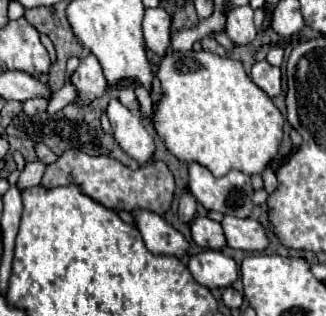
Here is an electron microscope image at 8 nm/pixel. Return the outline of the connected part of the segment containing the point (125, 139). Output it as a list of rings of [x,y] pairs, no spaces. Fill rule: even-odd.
[[[118,99],[110,101],[106,115],[108,115],[110,123],[112,123],[114,139],[118,141],[118,145],[132,159],[136,159],[140,165],[146,165],[152,159],[156,147],[154,147],[152,135],[144,127],[140,115],[134,115]]]

